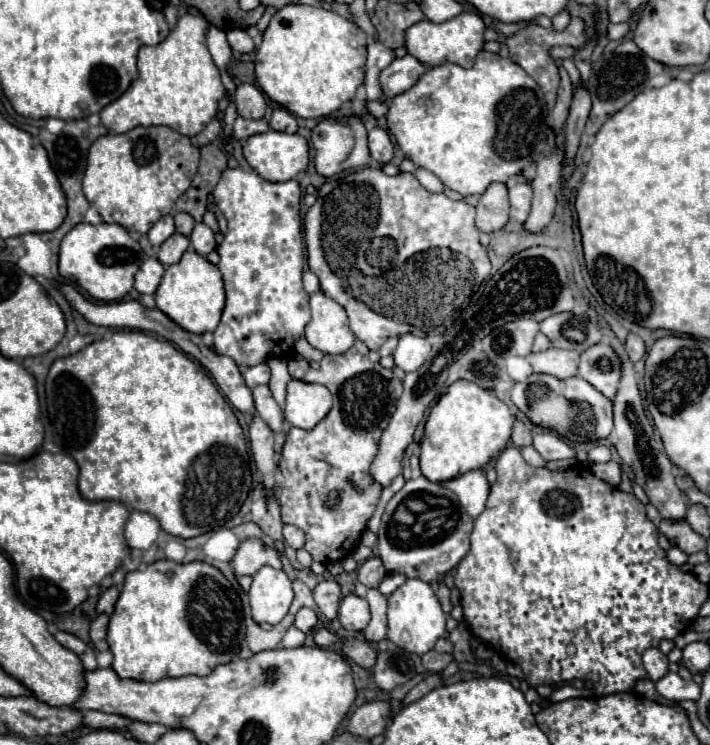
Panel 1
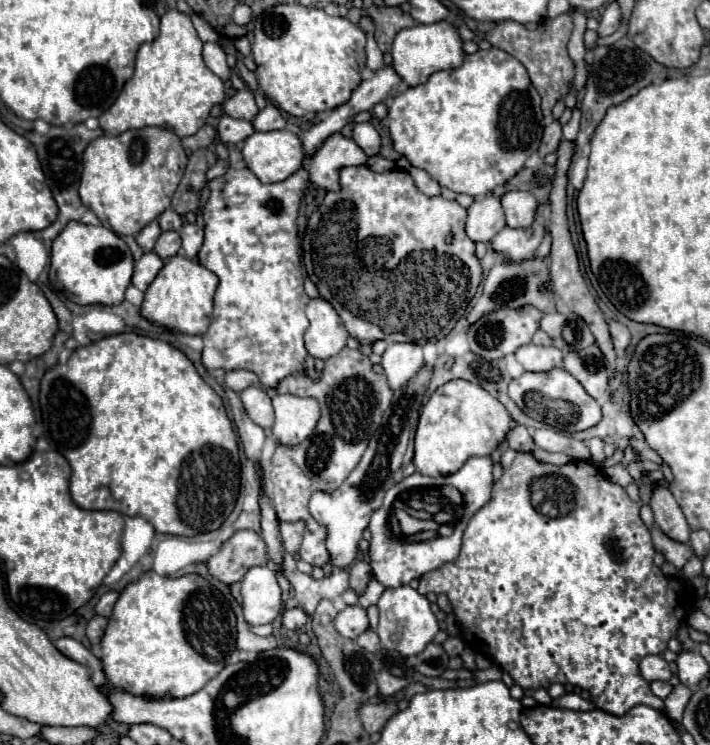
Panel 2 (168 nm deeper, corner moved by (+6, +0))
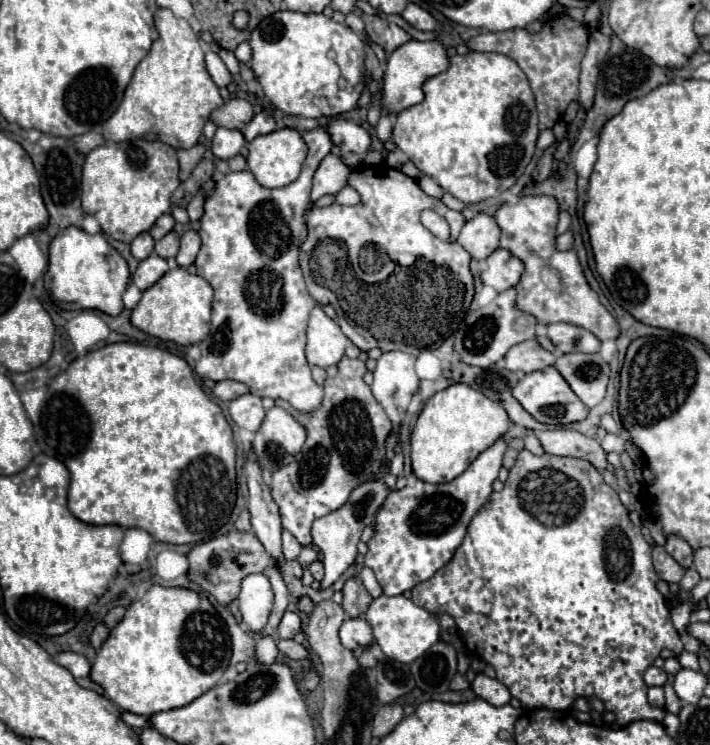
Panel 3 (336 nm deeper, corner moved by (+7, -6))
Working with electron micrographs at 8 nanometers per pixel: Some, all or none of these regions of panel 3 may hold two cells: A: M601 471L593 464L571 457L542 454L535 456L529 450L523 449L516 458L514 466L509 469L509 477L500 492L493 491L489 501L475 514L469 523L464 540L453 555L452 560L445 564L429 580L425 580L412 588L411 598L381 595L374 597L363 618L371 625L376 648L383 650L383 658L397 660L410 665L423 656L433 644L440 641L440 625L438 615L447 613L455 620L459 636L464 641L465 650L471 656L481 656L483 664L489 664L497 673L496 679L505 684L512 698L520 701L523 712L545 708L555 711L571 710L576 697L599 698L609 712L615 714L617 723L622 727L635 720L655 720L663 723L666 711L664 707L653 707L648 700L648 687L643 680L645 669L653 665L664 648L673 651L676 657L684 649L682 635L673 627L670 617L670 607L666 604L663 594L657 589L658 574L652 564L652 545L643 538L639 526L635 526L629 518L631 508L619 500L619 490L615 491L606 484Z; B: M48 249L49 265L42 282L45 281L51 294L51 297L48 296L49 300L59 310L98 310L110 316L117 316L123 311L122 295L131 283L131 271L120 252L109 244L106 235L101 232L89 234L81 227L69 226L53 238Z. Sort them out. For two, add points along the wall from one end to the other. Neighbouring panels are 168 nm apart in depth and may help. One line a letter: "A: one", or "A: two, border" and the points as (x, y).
A: two, border (409, 599), (423, 607), (437, 615)
B: one

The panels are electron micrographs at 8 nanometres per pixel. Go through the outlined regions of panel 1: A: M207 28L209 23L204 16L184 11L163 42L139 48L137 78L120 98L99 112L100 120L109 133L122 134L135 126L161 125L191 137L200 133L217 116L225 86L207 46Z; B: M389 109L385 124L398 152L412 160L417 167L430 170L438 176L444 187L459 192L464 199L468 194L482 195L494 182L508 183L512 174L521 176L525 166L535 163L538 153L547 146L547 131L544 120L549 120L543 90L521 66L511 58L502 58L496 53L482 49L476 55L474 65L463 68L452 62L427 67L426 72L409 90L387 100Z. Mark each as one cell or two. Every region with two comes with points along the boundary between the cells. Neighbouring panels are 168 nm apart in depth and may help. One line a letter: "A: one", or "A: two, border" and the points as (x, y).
A: one
B: one

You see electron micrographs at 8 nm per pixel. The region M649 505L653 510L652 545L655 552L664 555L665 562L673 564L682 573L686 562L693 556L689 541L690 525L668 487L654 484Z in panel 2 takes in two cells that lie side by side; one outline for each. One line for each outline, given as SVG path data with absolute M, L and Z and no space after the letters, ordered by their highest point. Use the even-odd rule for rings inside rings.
M654 484L651 492L649 505L654 512L655 526L671 540L689 545L690 525L668 487Z
M655 525L652 526L651 540L655 552L664 555L665 562L673 564L673 566L678 569L678 574L682 573L686 562L693 556L693 552L691 548L689 548L689 545L671 540Z

